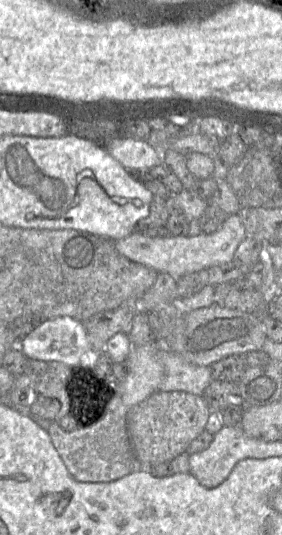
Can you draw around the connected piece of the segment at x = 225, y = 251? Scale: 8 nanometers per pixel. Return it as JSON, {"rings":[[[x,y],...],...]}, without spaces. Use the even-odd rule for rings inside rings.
{"rings":[[[239,214],[228,215],[221,228],[213,233],[200,233],[196,236],[149,237],[135,231],[129,236],[115,241],[116,248],[129,260],[167,273],[174,278],[199,273],[210,267],[230,263],[240,243],[246,238],[246,231]]]}

